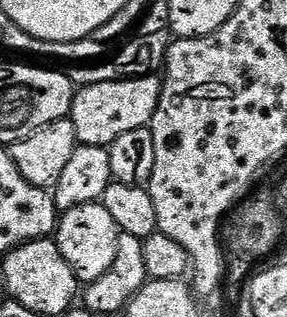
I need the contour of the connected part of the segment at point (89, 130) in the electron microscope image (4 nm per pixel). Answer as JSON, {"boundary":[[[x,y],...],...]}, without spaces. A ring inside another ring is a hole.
{"boundary":[[[133,77],[130,81],[101,81],[81,86],[74,94],[68,120],[76,127],[79,142],[84,145],[110,146],[127,131],[147,128],[160,103],[162,77]]]}

